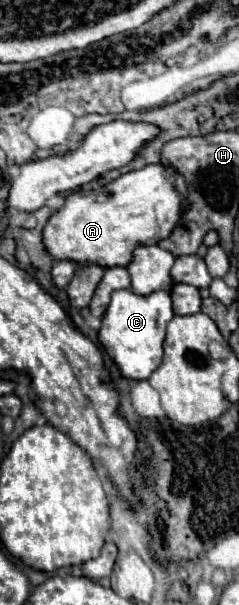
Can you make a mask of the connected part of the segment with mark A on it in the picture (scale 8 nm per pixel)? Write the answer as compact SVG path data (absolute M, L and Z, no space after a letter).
M150 164L126 172L118 180L106 184L104 192L76 190L44 226L42 242L46 252L54 260L70 260L78 266L126 266L136 246L156 244L172 232L186 204L184 190L184 178L164 164Z

